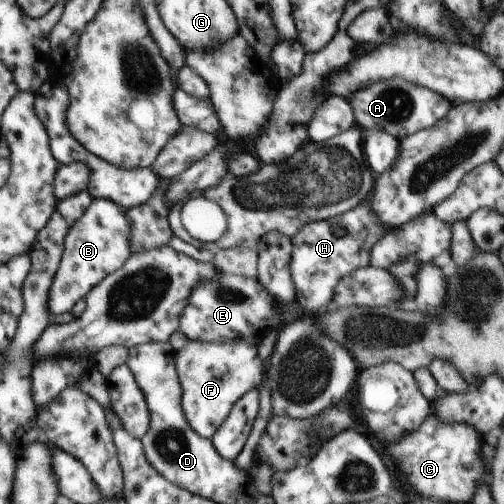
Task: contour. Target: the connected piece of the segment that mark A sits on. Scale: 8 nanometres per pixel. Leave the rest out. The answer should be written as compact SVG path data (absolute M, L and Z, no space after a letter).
M400 77L368 83L360 90L355 90L348 102L353 108L356 125L364 132L380 129L399 140L434 126L450 110L450 102L444 96Z

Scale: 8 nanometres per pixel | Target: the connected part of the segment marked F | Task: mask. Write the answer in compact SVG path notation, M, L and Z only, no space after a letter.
M192 341L180 349L176 357L176 370L179 370L183 383L183 409L191 427L203 437L211 439L224 430L224 421L232 418L236 401L244 398L252 389L266 380L267 362L259 357L258 346L247 341L223 343Z

